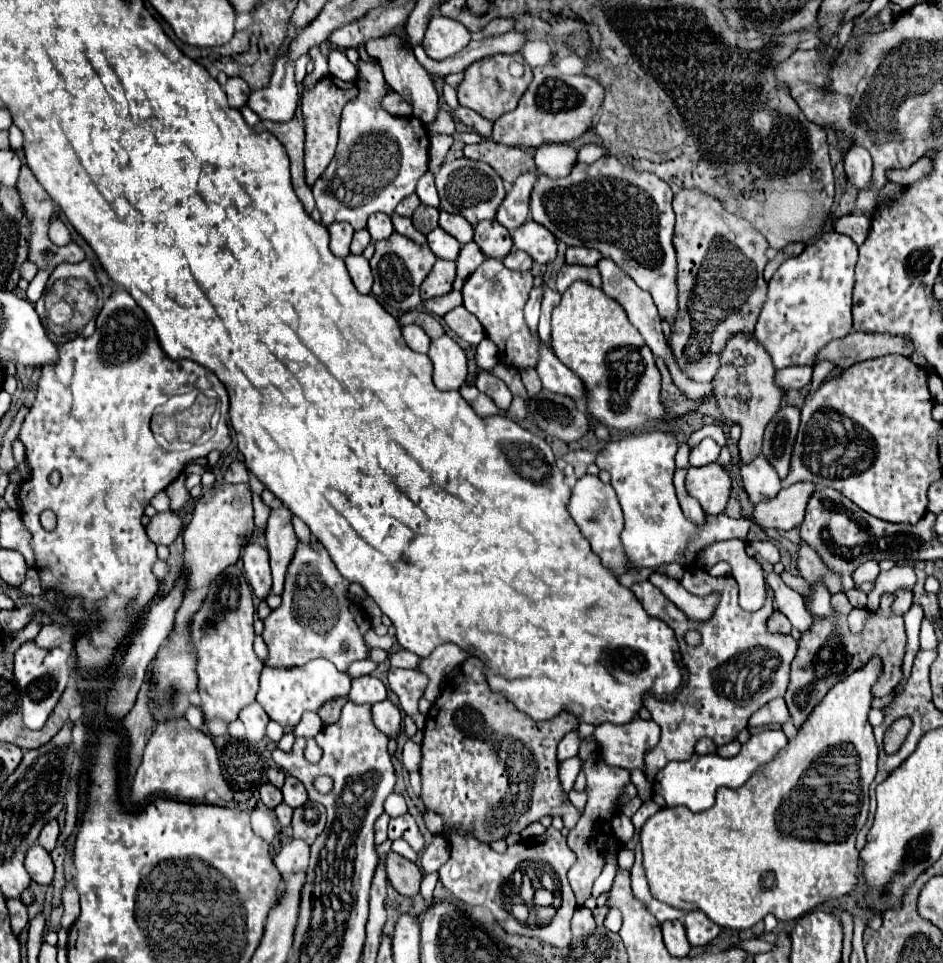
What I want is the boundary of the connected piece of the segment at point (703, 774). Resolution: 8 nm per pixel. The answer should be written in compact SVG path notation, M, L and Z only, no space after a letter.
M768 729L768 731L760 731L756 735L752 735L740 749L740 753L732 759L724 759L716 753L712 755L692 755L692 759L688 761L670 761L664 769L658 771L656 775L656 795L654 797L662 797L664 803L668 807L676 807L676 805L684 805L688 809L692 809L694 813L706 811L714 805L714 795L718 787L728 787L728 789L738 789L740 785L744 785L750 775L764 763L772 761L772 757L776 757L776 753L786 745L786 735L776 729Z

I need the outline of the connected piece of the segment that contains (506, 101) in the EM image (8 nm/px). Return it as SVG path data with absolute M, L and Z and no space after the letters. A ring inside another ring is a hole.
M514 53L514 55L492 55L492 57L484 57L484 59L472 63L466 69L464 81L458 87L458 101L460 101L462 107L468 107L468 109L480 113L484 119L496 121L504 113L516 109L516 105L518 105L520 97L524 95L524 91L528 89L530 81L532 81L532 71L530 71L530 65L524 61L522 55ZM512 61L518 61L518 63L524 65L524 75L522 77L512 77L510 75L508 67L510 67Z

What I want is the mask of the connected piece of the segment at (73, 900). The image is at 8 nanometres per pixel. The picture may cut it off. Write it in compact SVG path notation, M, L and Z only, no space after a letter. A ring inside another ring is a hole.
M66 887L64 893L62 893L62 899L64 899L64 909L66 909L64 911L64 919L62 919L62 927L70 929L74 919L78 917L78 911L80 911L80 907L78 907L78 893L74 889Z

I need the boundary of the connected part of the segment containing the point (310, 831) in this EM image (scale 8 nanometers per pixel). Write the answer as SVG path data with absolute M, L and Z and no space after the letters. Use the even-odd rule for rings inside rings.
M306 801L304 805L294 809L294 817L292 817L294 837L304 839L308 845L312 845L316 841L316 837L324 831L324 825L326 825L324 805Z

